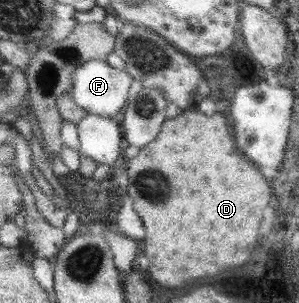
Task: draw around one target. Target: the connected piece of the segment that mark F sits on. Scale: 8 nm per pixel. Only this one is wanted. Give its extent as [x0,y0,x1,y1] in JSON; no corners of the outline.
[70,60,134,118]

